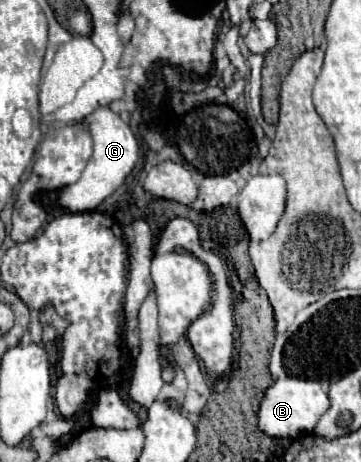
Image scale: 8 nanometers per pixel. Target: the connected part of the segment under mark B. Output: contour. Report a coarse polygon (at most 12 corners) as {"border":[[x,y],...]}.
{"border":[[279,379],[257,413],[269,437],[311,435],[331,401],[319,381]]}

